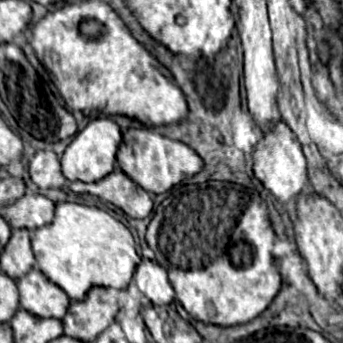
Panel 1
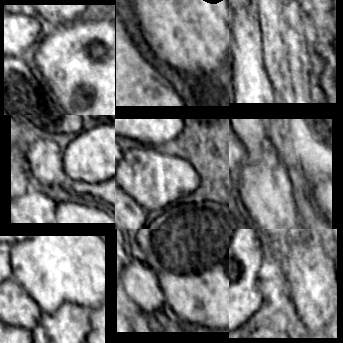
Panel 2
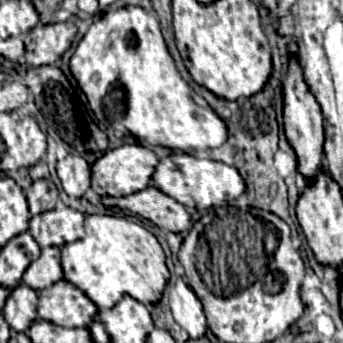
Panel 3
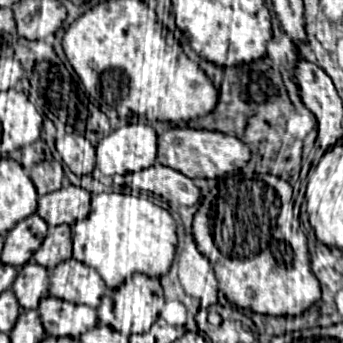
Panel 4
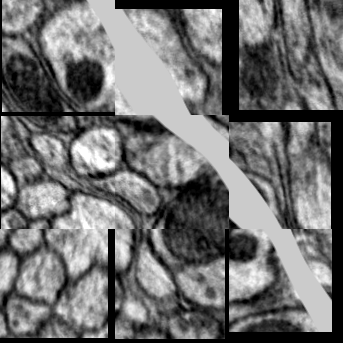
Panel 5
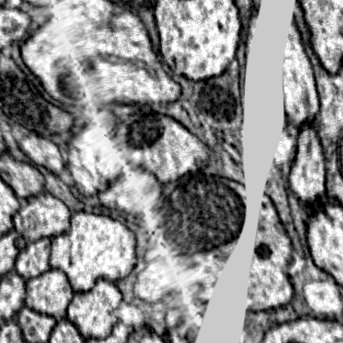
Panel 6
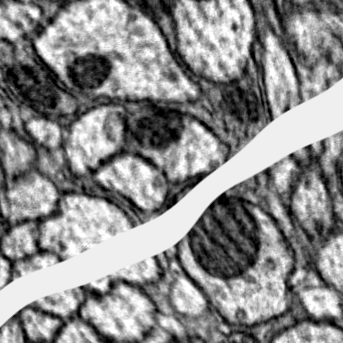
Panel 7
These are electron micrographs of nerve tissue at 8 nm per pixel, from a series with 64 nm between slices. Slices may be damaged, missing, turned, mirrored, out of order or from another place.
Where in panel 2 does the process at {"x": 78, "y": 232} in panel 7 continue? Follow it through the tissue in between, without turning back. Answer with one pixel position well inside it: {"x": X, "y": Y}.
{"x": 67, "y": 262}

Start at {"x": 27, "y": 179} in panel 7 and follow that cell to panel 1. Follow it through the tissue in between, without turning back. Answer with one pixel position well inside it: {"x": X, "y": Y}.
{"x": 34, "y": 210}

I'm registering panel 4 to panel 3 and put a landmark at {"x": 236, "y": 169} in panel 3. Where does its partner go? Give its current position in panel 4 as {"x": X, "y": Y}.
{"x": 235, "y": 136}

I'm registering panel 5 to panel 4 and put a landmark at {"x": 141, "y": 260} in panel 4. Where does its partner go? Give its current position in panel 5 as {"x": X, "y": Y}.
{"x": 101, "y": 258}

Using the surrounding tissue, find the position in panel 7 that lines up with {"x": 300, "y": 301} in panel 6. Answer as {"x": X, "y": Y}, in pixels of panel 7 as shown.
{"x": 300, "y": 307}

